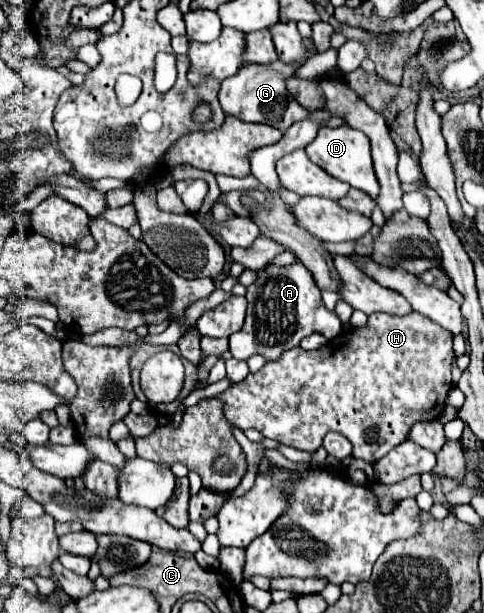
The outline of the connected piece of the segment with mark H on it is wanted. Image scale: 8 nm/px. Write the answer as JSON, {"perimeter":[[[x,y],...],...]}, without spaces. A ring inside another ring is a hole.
{"perimeter":[[[416,312],[408,316],[372,314],[364,328],[346,332],[344,338],[334,338],[318,350],[288,350],[280,360],[268,362],[260,372],[248,374],[246,380],[222,392],[220,398],[224,400],[224,416],[240,430],[254,428],[266,438],[310,452],[320,448],[328,432],[340,432],[352,442],[354,458],[374,464],[406,440],[414,422],[434,420],[442,414],[452,388],[452,360],[452,334],[430,318]]]}

